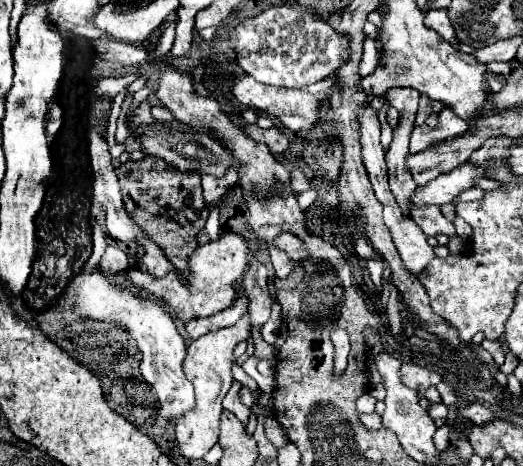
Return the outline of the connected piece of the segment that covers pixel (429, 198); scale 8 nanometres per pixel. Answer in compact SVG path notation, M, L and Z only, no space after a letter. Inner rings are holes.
M460 165L450 173L444 173L436 179L432 179L428 185L418 187L412 195L412 205L444 205L452 203L452 199L474 187L474 179L484 177L484 169L474 165Z

